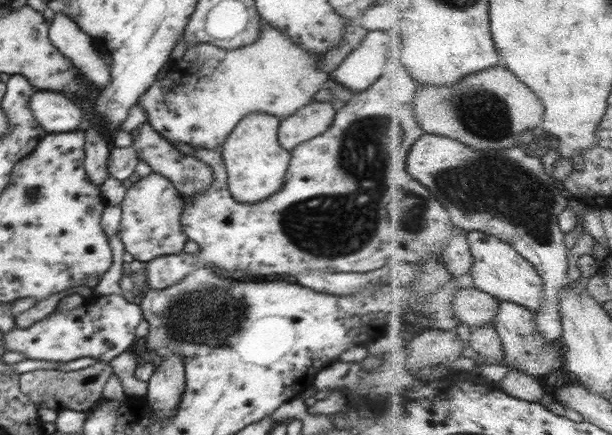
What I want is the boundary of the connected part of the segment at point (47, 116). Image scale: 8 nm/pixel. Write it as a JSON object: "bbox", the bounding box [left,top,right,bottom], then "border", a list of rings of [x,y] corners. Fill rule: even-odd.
{"bbox":[29,90,88,133],"border":[[[36,90],[31,95],[29,108],[49,133],[83,130],[88,124],[83,108],[66,93]]]}

